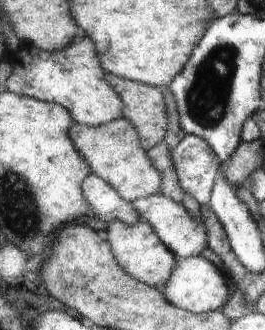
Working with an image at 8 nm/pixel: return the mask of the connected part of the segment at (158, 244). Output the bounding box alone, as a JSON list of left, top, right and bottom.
[103,219,179,293]

